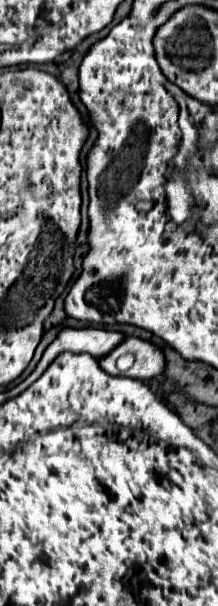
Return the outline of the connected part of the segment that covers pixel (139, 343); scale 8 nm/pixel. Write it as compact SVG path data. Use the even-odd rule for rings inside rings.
M127 336L109 356L101 358L99 364L107 374L135 378L135 380L153 380L165 372L165 356L163 356L161 348L149 340L141 340L141 338L133 338L133 336ZM127 352L135 354L135 364L127 372L119 372L115 362L119 356L123 356Z

